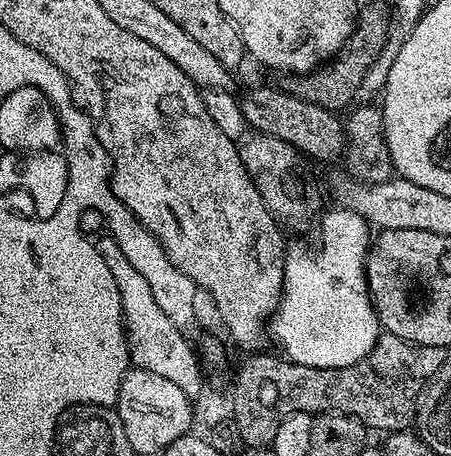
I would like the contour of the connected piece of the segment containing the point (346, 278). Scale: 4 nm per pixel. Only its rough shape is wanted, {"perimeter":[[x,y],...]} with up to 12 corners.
{"perimeter":[[334,208],[286,247],[269,334],[286,361],[340,370],[381,333],[372,227]]}

